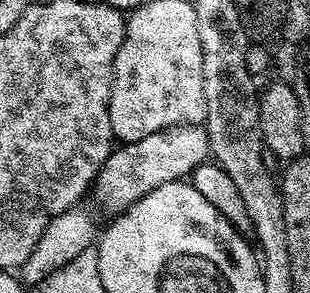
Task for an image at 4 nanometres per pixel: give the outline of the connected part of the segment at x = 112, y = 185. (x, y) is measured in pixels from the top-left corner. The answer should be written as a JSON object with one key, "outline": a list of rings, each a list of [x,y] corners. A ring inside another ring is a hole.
{"outline":[[[203,125],[171,126],[162,132],[154,132],[150,136],[142,136],[142,140],[134,140],[133,142],[117,145],[96,177],[94,183],[96,202],[108,213],[108,216],[115,216],[122,213],[123,210],[129,210],[134,203],[142,200],[142,196],[154,192],[154,188],[162,188],[162,184],[170,184],[171,182],[187,179],[195,166],[201,166],[203,162],[209,161],[209,158],[208,132]]]}

